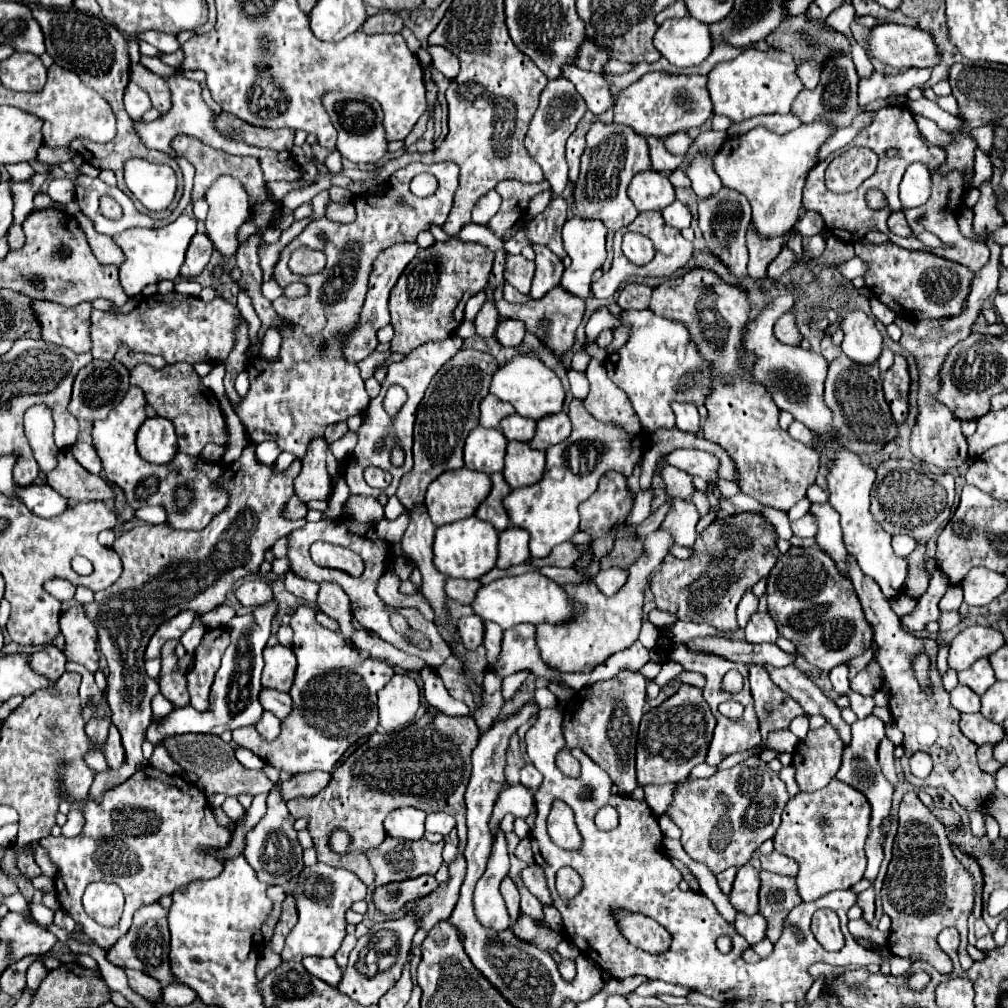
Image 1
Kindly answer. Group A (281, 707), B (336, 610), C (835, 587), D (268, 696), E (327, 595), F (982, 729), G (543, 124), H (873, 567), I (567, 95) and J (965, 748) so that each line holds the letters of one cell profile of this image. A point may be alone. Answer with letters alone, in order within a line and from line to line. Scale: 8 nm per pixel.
A D
B E
C
F
G I
H
J

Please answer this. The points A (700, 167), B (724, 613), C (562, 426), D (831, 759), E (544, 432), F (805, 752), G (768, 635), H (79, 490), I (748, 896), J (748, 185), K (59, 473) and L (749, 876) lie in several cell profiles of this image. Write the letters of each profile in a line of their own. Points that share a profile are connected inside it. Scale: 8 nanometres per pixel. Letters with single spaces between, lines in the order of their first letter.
A
B
C E
D F
G
H K
I L
J

